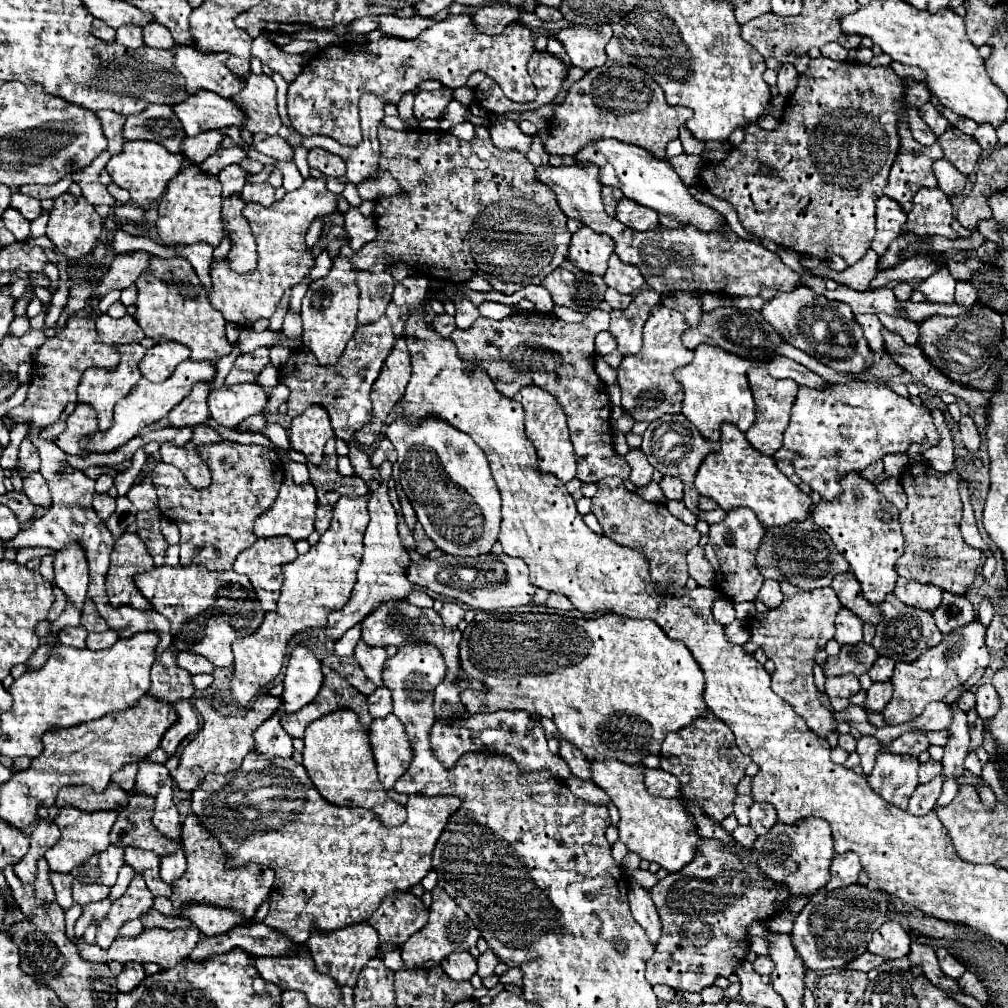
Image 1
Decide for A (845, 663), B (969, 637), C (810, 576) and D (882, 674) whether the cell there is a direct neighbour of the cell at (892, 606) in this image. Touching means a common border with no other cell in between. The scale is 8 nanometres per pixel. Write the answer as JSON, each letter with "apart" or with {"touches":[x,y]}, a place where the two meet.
{"A":{"touches":[874,649]},"B":{"touches":[921,652]},"C":"apart","D":{"touches":[888,656]}}

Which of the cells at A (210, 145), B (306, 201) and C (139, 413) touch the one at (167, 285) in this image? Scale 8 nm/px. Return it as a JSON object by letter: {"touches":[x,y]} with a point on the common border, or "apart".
{"A":"apart","B":{"touches":[215,308]},"C":{"touches":[202,360]}}

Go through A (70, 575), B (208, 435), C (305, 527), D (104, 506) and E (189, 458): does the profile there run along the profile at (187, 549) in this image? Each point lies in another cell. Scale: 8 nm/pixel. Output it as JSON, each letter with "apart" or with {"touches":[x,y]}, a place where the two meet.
{"A":"apart","B":{"touches":[209,443]},"C":{"touches":[266,509]},"D":"apart","E":{"touches":[184,475]}}

